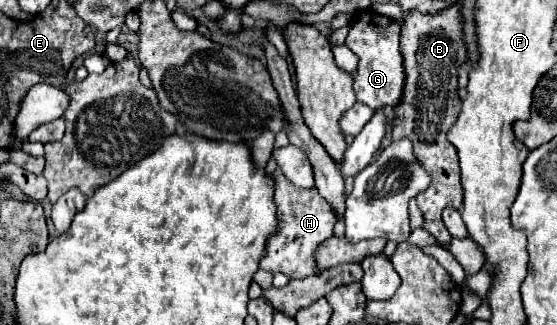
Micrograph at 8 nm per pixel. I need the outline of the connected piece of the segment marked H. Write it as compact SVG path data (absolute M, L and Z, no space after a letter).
M283 174L275 178L275 204L277 204L277 230L275 242L265 242L265 256L259 260L259 268L269 272L285 272L293 278L303 278L317 274L313 262L313 250L327 238L333 236L333 226L337 222L335 212L319 196L317 188L297 188Z

